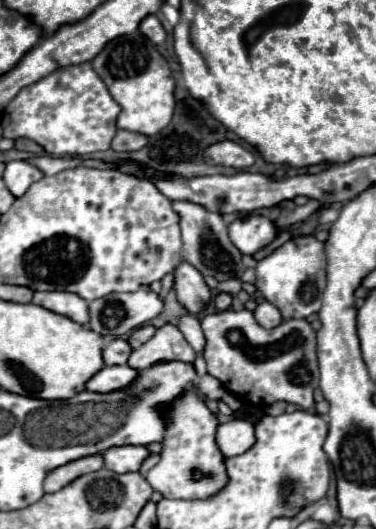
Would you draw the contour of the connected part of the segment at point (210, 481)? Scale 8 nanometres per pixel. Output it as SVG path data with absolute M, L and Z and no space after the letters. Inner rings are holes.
M188 391L188 395L184 395L184 399L176 403L176 411L172 411L172 427L168 427L168 435L162 441L160 463L146 475L150 487L168 499L202 499L224 487L228 477L224 475L224 455L214 443L216 427L216 415L204 405L202 399ZM192 469L200 469L208 477L194 481Z

